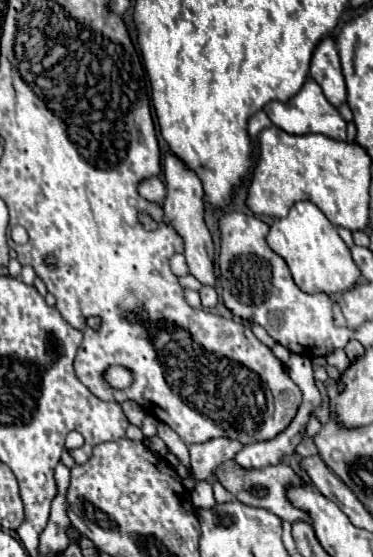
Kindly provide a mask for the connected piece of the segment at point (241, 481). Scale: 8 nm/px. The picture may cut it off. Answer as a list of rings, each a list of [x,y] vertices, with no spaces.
[[[225,461],[223,467],[215,469],[215,475],[223,483],[223,487],[229,489],[241,503],[251,505],[251,507],[263,507],[289,523],[297,519],[307,521],[307,511],[291,507],[291,501],[287,499],[287,487],[303,485],[303,479],[285,463],[265,467],[265,469],[241,469],[239,465],[235,465],[235,461]]]

